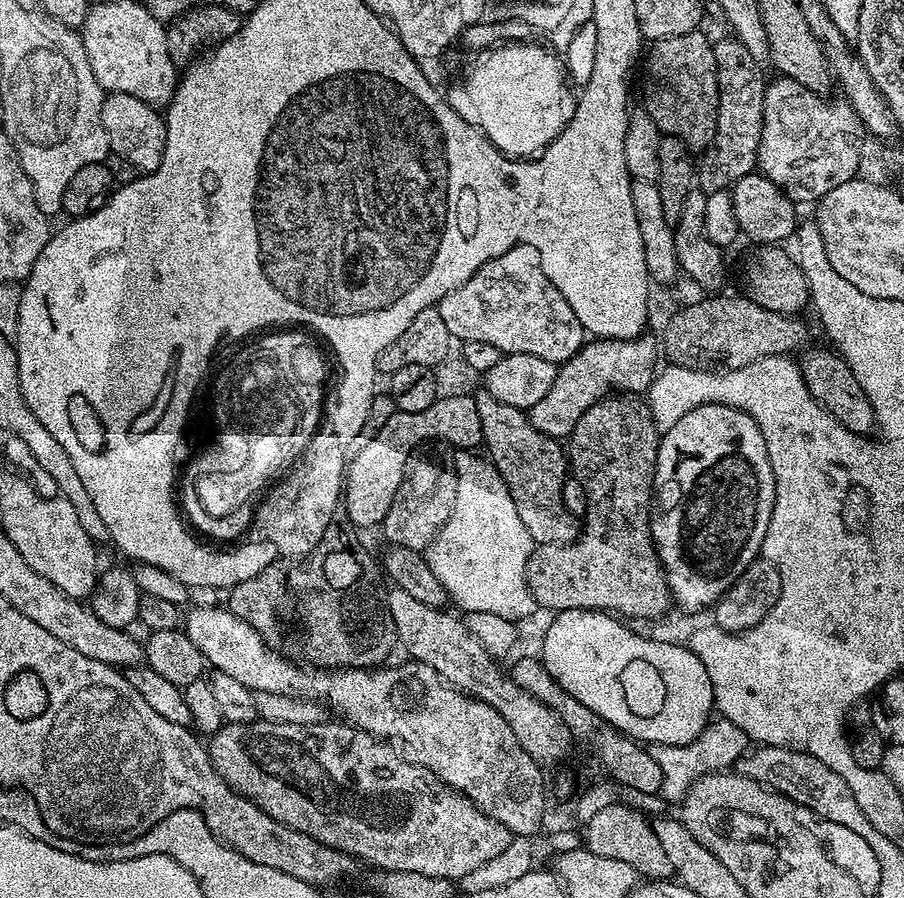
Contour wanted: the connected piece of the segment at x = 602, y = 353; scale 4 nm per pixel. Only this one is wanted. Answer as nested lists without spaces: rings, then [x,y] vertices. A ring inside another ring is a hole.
[[[648,334],[635,336],[632,340],[602,340],[592,338],[585,343],[565,364],[559,365],[554,378],[554,386],[541,400],[534,402],[530,409],[532,425],[534,430],[542,430],[542,434],[555,436],[557,438],[571,437],[574,426],[590,406],[594,406],[599,400],[605,399],[613,394],[644,394],[652,385],[652,378],[658,371],[656,364],[656,352],[658,356],[658,344],[648,337]]]

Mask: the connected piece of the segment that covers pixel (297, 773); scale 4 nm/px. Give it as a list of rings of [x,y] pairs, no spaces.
[[[257,718],[248,724],[225,723],[217,732],[211,733],[212,744],[207,745],[208,756],[223,780],[239,796],[244,796],[250,802],[258,805],[266,814],[270,814],[270,818],[274,818],[334,850],[344,852],[357,861],[365,860],[366,863],[373,864],[371,867],[376,870],[415,870],[417,874],[430,874],[438,878],[459,882],[463,876],[470,874],[470,870],[478,870],[478,866],[490,862],[490,858],[498,858],[498,854],[502,854],[502,850],[506,850],[506,846],[510,846],[514,837],[510,829],[502,826],[502,822],[487,816],[469,796],[455,792],[450,785],[442,783],[428,768],[422,767],[421,764],[413,764],[411,760],[401,755],[389,741],[378,736],[372,736],[369,732],[363,732],[360,728],[347,722],[328,723],[275,724],[267,718]]]

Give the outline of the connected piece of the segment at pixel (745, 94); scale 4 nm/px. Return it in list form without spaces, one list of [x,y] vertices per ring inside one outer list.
[[[716,40],[712,48],[717,63],[717,129],[698,160],[698,188],[706,193],[731,189],[738,178],[750,174],[757,167],[766,87],[761,61],[756,60],[740,40]]]

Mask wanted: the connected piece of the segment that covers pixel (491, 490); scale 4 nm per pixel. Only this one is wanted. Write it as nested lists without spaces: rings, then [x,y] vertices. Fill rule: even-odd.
[[[472,450],[455,453],[456,501],[450,518],[426,549],[428,565],[438,582],[446,586],[449,601],[457,604],[457,609],[464,608],[465,613],[499,614],[507,620],[519,621],[534,607],[524,582],[526,533],[506,482],[491,462],[476,455],[480,454]]]

